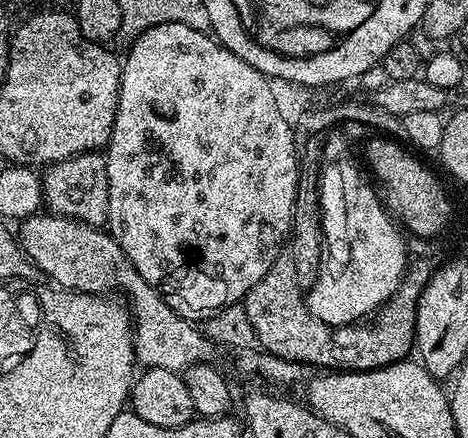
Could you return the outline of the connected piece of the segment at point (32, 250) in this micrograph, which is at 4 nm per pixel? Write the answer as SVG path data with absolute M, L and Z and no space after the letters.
M37 213L24 219L19 227L18 242L24 254L45 280L53 279L48 281L57 288L87 295L119 293L123 296L134 324L132 340L136 346L136 362L141 368L182 373L195 363L216 365L221 362L222 353L217 345L204 336L193 320L184 319L166 305L163 297L140 276L138 269L130 265L118 241L114 241L103 226L92 227L65 215Z

